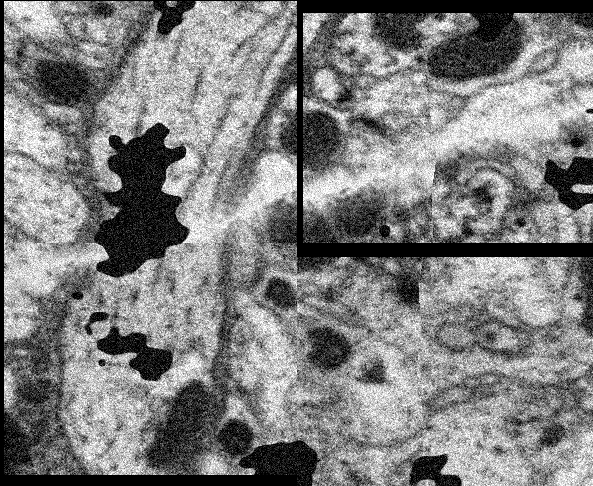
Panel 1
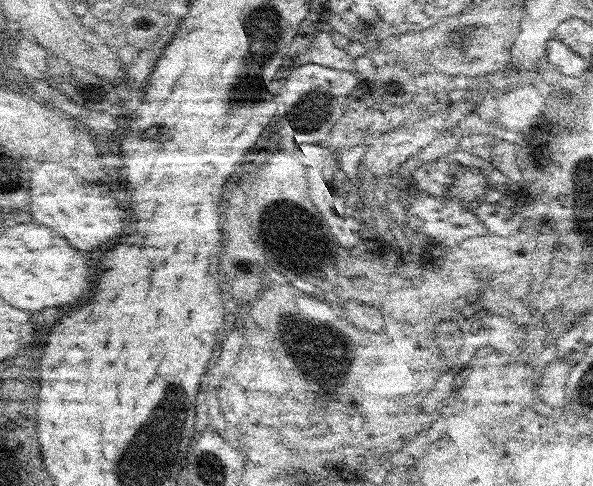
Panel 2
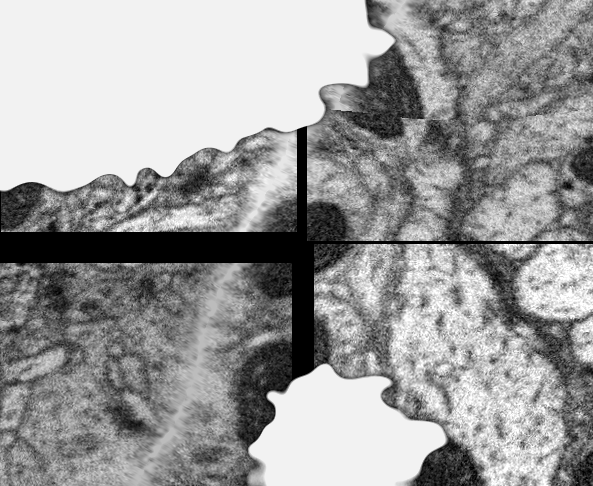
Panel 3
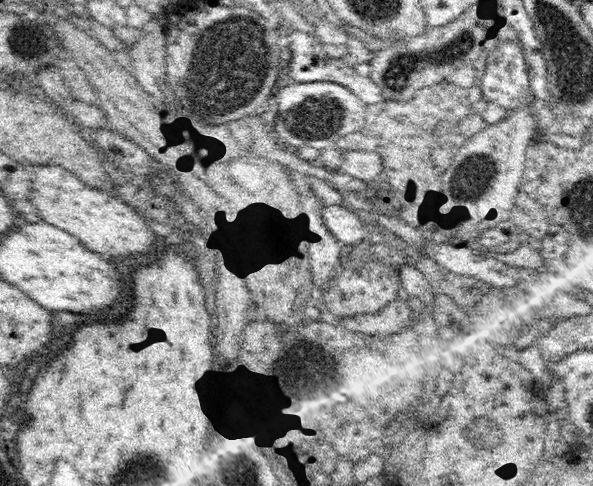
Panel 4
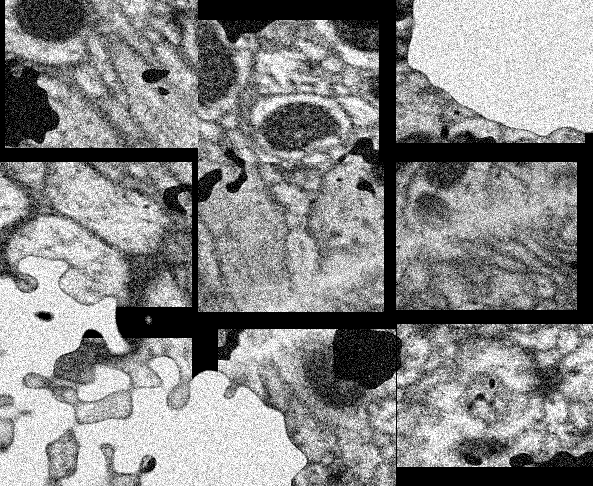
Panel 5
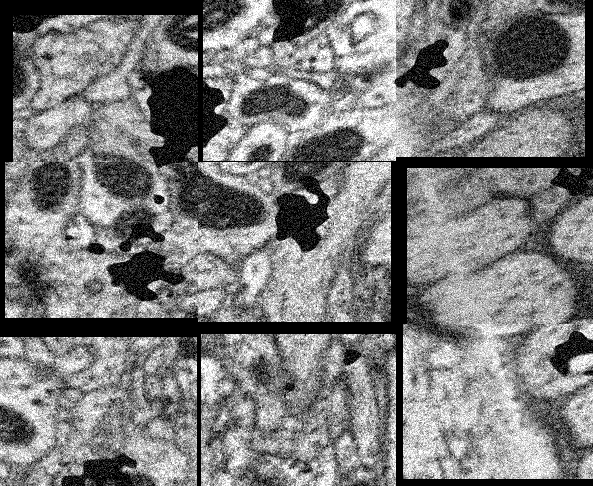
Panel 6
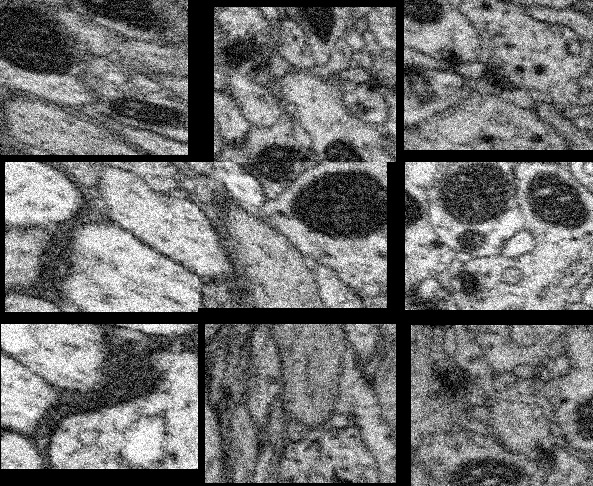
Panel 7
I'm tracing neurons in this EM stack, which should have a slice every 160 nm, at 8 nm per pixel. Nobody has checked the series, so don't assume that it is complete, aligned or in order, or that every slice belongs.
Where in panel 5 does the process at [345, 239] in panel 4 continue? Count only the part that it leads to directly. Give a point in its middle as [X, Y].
[295, 200]

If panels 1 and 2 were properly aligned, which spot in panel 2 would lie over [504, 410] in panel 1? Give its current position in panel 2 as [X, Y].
[486, 402]

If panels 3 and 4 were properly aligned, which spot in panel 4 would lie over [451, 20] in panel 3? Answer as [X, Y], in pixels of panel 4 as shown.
[146, 16]

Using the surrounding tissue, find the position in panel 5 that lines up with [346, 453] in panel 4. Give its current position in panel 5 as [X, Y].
[355, 454]

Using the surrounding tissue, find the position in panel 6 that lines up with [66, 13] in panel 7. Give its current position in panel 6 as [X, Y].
[481, 26]

